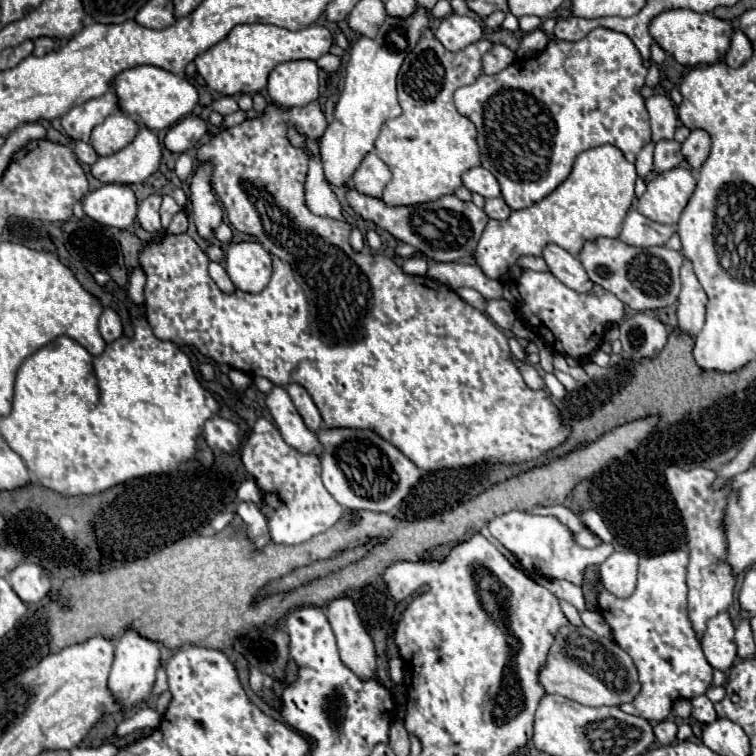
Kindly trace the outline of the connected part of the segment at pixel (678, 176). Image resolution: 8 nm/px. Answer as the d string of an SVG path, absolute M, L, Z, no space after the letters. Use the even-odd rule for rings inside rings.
M672 168L652 180L646 192L638 198L636 208L640 214L658 224L674 226L680 220L688 198L696 188L696 178L688 168Z

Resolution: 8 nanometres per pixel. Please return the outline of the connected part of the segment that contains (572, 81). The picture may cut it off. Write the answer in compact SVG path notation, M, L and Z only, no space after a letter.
M596 28L578 42L550 40L544 52L528 60L516 60L500 74L482 74L474 84L458 88L454 102L458 112L476 124L482 156L480 166L490 170L500 182L506 204L512 210L522 210L556 190L570 174L576 156L588 148L614 144L630 162L636 160L644 144L650 142L648 112L640 96L646 72L640 52L626 34Z

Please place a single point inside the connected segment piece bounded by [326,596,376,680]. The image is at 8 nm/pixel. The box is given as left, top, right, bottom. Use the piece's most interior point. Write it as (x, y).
(356, 648)

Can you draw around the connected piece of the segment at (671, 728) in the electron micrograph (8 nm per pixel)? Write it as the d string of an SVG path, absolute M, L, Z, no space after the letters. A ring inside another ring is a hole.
M664 720L654 724L654 734L656 734L656 742L658 744L670 744L676 740L676 724L672 720Z

